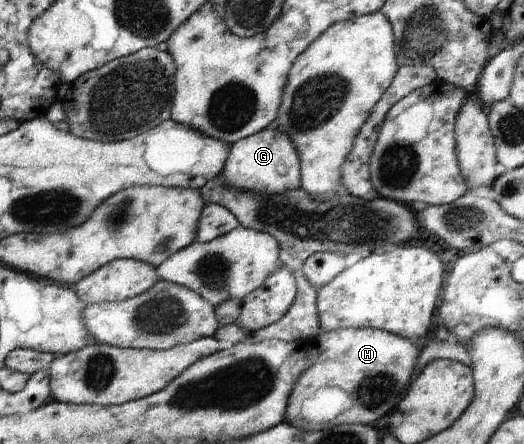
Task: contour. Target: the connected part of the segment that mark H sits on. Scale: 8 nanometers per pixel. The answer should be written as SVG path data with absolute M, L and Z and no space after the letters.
M371 328L328 331L319 335L314 344L310 365L299 375L288 397L284 422L295 425L293 427L303 427L303 419L308 423L329 423L334 426L339 423L367 425L390 414L399 405L410 385L416 359L420 354L414 340Z

